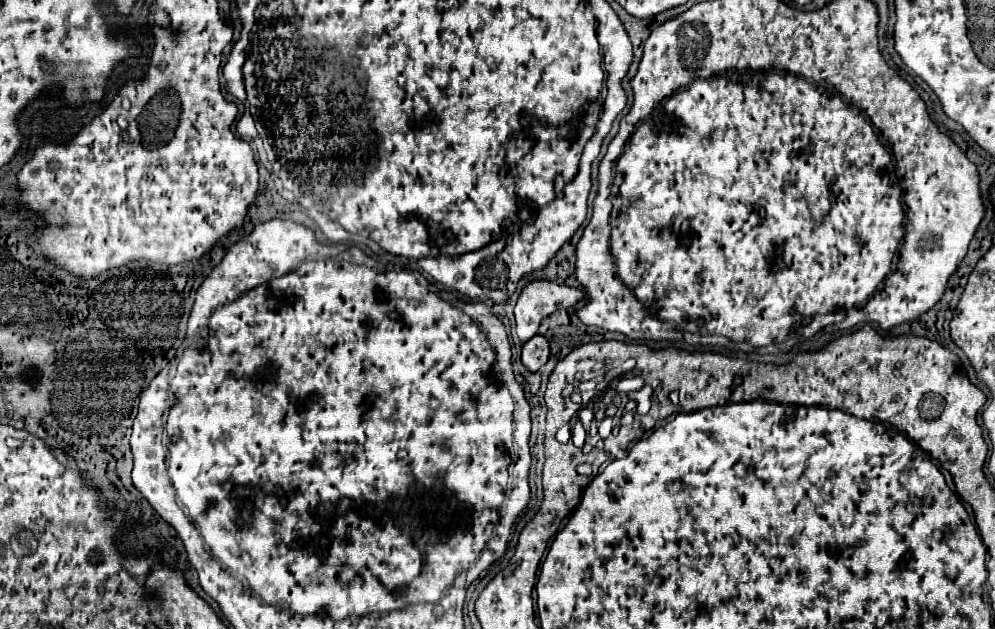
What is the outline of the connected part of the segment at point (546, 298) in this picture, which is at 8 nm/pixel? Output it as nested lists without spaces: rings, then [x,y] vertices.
[[[539,279],[533,283],[527,283],[517,299],[515,305],[515,331],[521,341],[531,339],[541,319],[551,315],[553,311],[561,307],[571,307],[575,301],[579,301],[583,293],[579,289],[553,283],[549,279]]]

